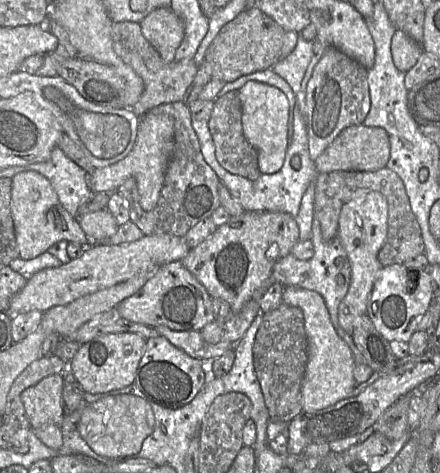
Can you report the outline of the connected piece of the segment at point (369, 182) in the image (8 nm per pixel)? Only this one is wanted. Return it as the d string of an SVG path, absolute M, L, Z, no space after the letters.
M383 168L377 171L335 171L318 173L314 194L314 218L318 219L324 240L330 241L338 235L338 222L343 205L370 191L381 193L388 206L387 237L378 252L378 260L384 266L404 264L422 255L424 242L422 233L413 214L406 189L401 178L392 170Z

